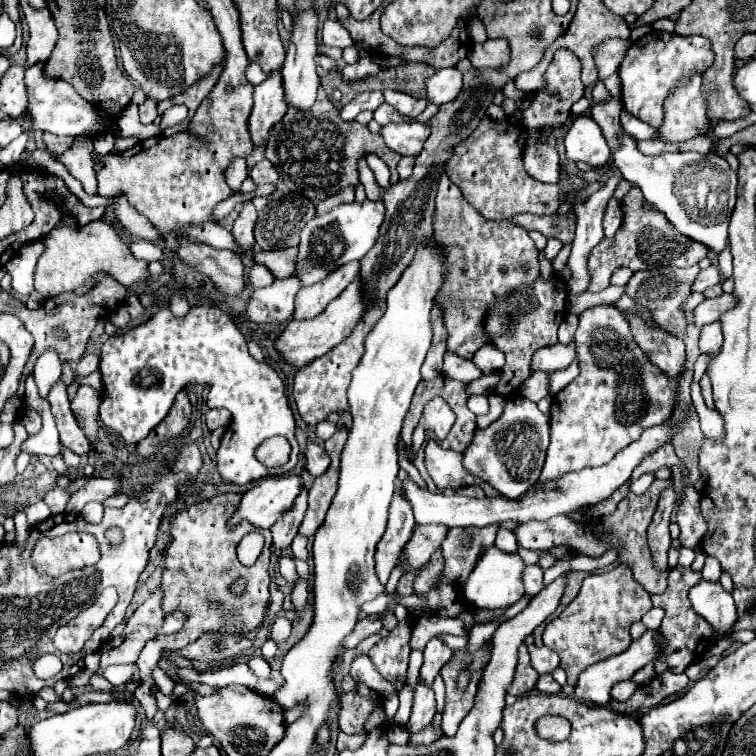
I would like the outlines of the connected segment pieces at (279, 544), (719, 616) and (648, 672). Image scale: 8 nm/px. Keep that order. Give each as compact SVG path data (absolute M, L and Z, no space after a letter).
M303 486L293 508L281 516L273 526L271 526L271 534L273 534L273 546L277 550L287 550L297 534L299 524L303 522L303 516L307 512L307 488Z
M701 578L689 590L689 600L693 610L715 626L717 634L721 636L731 634L731 624L735 622L737 612L733 596L723 590L721 582L709 582Z
M649 662L649 664L645 664L641 670L637 670L631 680L637 682L639 686L643 686L643 684L649 684L653 676L655 676L655 666L653 666L653 662Z

